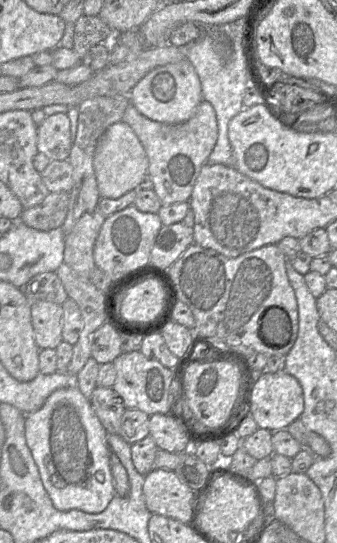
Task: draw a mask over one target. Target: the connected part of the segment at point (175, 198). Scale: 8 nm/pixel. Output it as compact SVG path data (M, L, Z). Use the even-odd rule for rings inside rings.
M202 100L187 121L167 124L147 118L129 104L122 121L133 129L146 151L149 160L148 174L161 204L189 202L200 170L207 163L218 139L217 117L213 106Z

